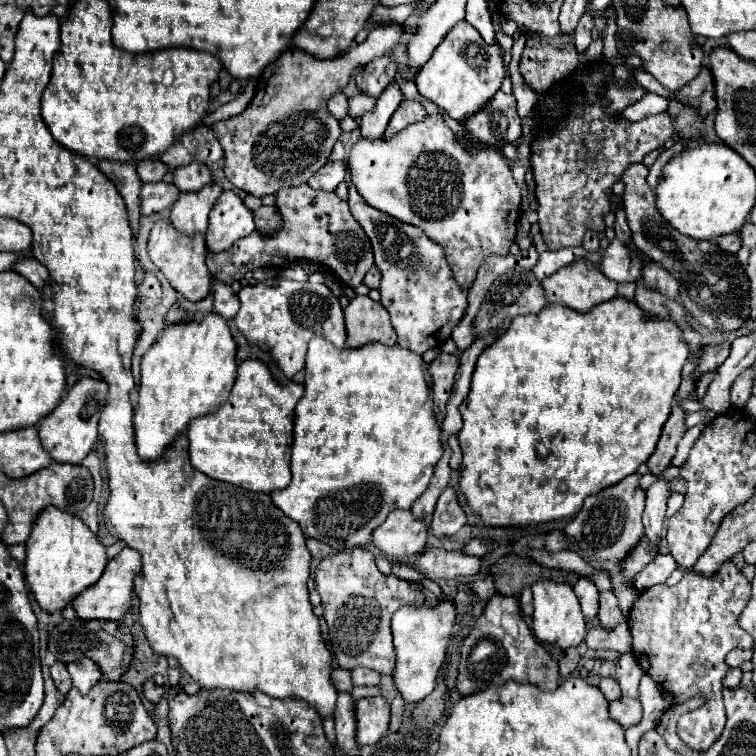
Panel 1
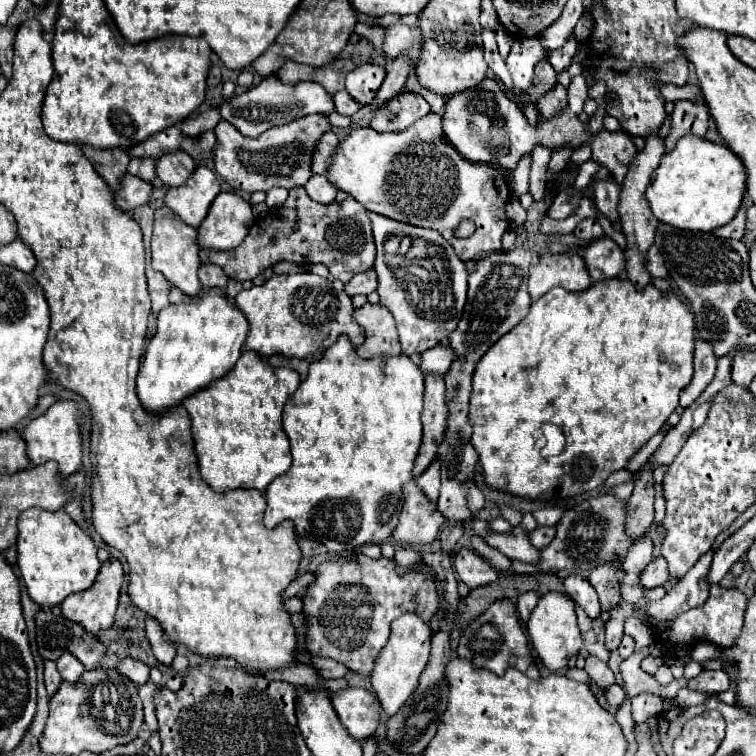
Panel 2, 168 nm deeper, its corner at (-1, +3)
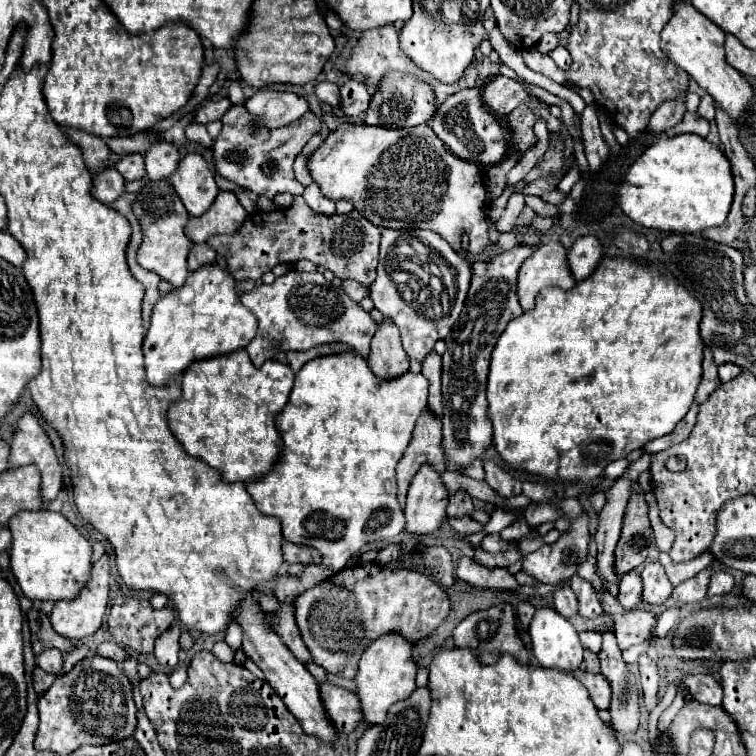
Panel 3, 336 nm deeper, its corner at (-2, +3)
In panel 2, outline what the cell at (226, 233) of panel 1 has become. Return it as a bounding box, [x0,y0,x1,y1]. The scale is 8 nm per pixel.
[198,191,252,249]

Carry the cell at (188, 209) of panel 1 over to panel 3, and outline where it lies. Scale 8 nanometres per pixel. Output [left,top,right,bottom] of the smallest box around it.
[169,153,219,217]

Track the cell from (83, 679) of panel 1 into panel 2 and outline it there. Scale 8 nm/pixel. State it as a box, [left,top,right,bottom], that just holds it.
[56,653,84,683]

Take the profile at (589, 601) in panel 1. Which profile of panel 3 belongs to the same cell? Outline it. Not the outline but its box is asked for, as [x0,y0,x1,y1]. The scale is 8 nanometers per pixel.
[569,575,603,619]

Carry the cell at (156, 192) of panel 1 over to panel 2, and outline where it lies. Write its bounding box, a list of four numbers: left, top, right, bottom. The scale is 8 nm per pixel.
[114,173,152,211]

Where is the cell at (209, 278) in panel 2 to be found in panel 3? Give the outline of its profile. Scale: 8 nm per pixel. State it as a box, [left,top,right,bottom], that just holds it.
[187,243,217,271]

